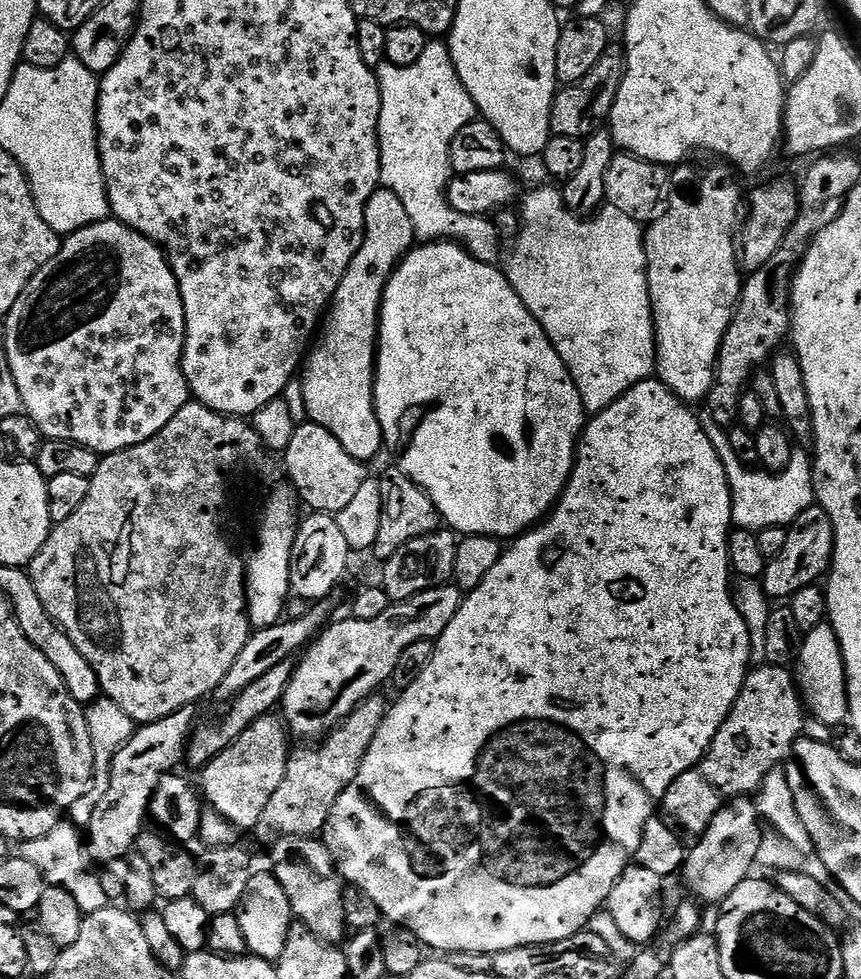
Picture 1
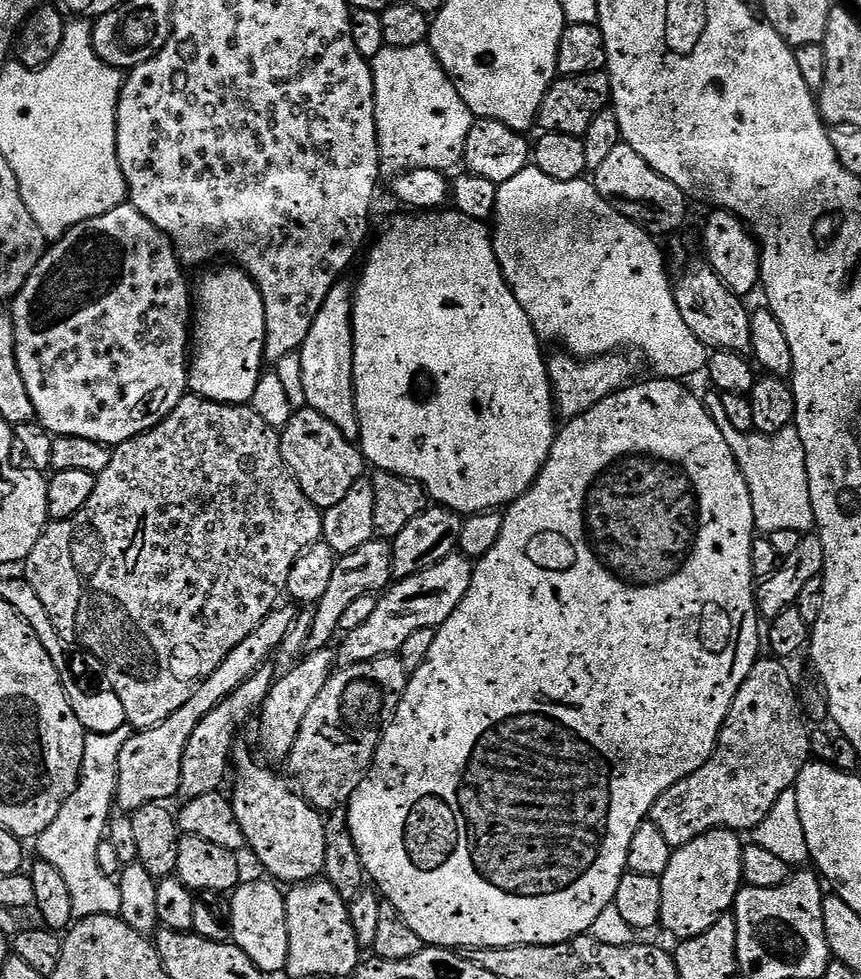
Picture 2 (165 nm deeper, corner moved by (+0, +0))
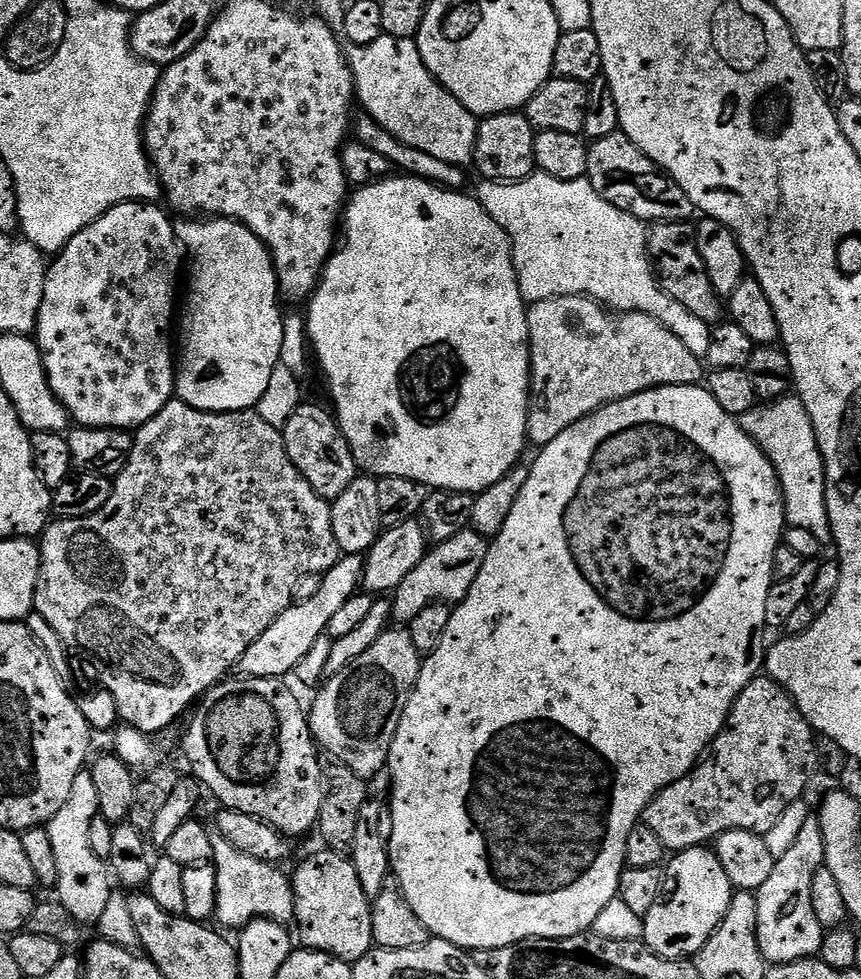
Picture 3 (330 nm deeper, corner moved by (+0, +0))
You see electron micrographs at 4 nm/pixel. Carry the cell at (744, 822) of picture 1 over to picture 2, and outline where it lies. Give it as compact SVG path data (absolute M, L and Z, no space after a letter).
M715 828L694 838L694 842L686 842L686 846L675 849L670 866L666 866L666 874L660 877L660 924L682 941L710 930L718 918L729 915L742 887L743 853L741 837L728 828Z

